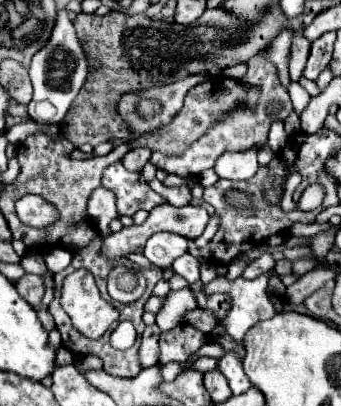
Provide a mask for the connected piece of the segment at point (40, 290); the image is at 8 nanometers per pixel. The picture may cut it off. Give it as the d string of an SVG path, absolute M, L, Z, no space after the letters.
M26 273L18 283L16 283L16 289L18 289L18 295L24 297L34 309L40 309L40 299L44 295L44 279L40 275L32 275L32 273Z

